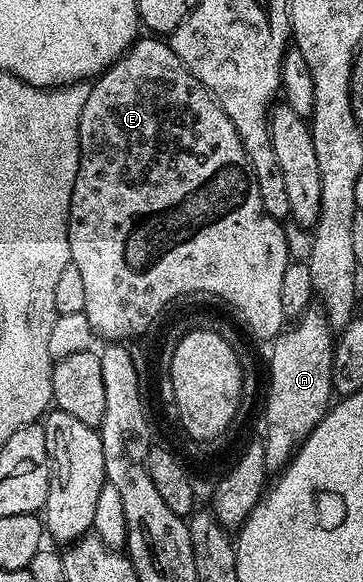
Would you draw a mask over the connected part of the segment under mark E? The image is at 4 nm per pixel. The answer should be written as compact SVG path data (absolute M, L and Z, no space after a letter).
M138 38L116 63L96 76L91 86L91 97L87 97L87 105L83 105L79 121L77 140L81 146L81 156L69 206L69 244L71 261L75 269L83 273L87 300L84 312L87 321L91 323L94 336L101 338L102 335L105 341L129 341L125 339L143 334L172 299L202 291L205 295L214 295L215 298L230 303L241 314L242 321L249 326L249 331L255 338L272 341L281 334L287 323L281 291L283 272L291 262L291 255L289 243L285 240L285 231L281 228L284 226L263 209L263 197L259 197L257 176L253 174L249 158L243 149L243 141L235 125L231 125L227 113L223 113L212 93L185 68L185 63L164 38L145 38L149 39Z

